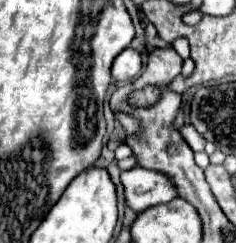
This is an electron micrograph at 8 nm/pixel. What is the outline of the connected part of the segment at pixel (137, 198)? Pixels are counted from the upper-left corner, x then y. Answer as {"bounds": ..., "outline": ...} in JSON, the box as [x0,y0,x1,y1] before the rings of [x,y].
{"bounds":[122,166,178,212],"outline":[[[136,166],[122,172],[122,184],[126,192],[126,204],[134,212],[166,204],[178,196],[178,190],[168,174]]]}

